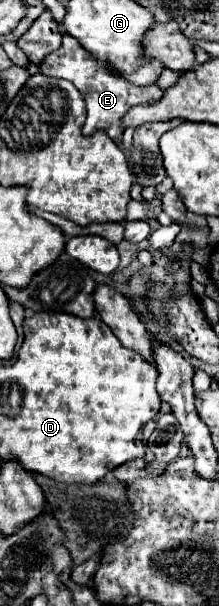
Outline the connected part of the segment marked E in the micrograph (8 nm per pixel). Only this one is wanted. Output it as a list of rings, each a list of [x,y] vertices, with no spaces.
[[[64,34],[62,48],[58,48],[54,54],[50,54],[42,62],[42,72],[48,76],[70,80],[80,90],[82,98],[86,100],[86,112],[88,112],[88,118],[82,126],[82,134],[94,134],[96,130],[110,130],[114,126],[122,128],[122,118],[132,106],[144,104],[144,102],[156,102],[164,94],[158,84],[136,86],[136,84],[128,82],[126,78],[122,78],[120,74],[116,74],[114,70],[106,68],[102,62],[98,62],[94,56],[90,56],[90,52],[84,50],[80,46],[80,42],[70,34]]]

